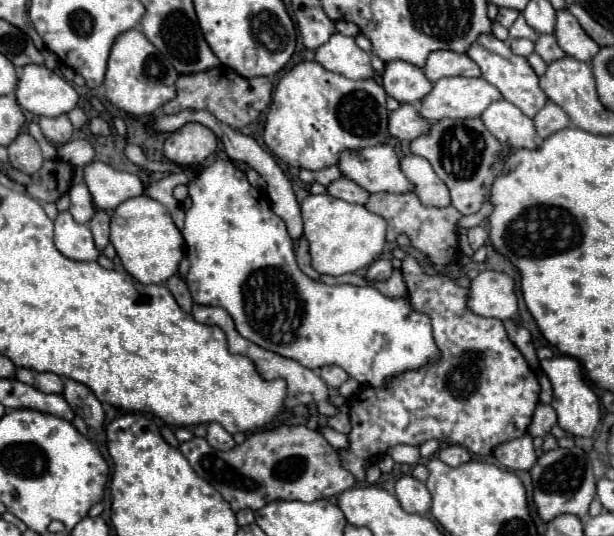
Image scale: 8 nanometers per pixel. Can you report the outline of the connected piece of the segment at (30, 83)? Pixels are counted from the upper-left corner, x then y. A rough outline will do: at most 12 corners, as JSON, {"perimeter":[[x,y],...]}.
{"perimeter":[[26,65],[16,101],[38,117],[76,107],[78,93],[44,65]]}

